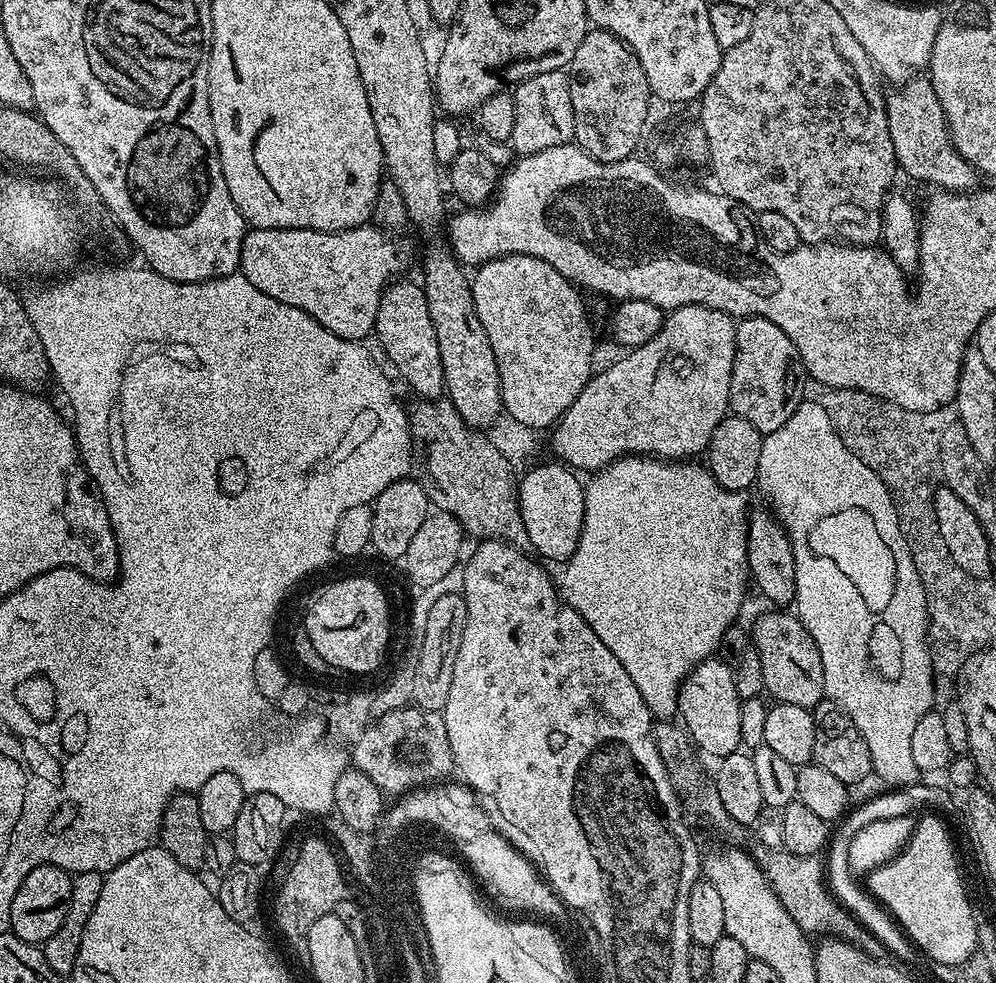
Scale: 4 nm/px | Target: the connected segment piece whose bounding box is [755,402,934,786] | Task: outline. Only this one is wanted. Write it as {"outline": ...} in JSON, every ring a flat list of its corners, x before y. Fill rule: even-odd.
{"outline":[[802,402,778,430,764,436,755,487,772,503,771,511,790,538,796,571,794,614,810,630,810,638,822,654,825,697,846,709,854,726,858,726,870,746,873,773,888,786,911,785,917,783,918,770,914,758,910,758,910,737,916,732,918,718,934,708,931,666,920,642,924,599,901,543,903,534,888,488,860,456,848,460,838,454,837,445,822,446,822,433,813,424,820,418,817,402],[867,548,872,557,868,565,859,564,856,559]]}

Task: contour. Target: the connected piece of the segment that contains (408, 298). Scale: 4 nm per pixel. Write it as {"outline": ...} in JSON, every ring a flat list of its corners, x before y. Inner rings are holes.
{"outline":[[396,278,384,290,378,306,374,340,380,343,396,372,417,392,417,397,434,400,445,395,442,358,438,354,438,334,434,334,434,322,430,320,430,306,419,283]]}

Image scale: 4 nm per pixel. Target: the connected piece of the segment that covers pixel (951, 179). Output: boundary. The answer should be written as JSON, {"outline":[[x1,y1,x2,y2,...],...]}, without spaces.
{"outline":[[931,83,903,85,901,92,887,97,888,125,890,142,894,142,894,154,899,171,912,180,921,180,924,184,936,184,937,189,946,192,971,192,977,187,978,173,970,162,958,154,948,132,946,114,938,94,934,94]]}

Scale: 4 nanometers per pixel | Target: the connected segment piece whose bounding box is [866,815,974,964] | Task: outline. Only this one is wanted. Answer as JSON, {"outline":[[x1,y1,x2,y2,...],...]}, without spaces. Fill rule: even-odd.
{"outline":[[921,815,908,845,889,864,868,873,866,888,886,906,912,944,929,956,929,961,958,964,971,958,974,909,966,902,963,882,956,880,956,848,947,826,938,817]]}

